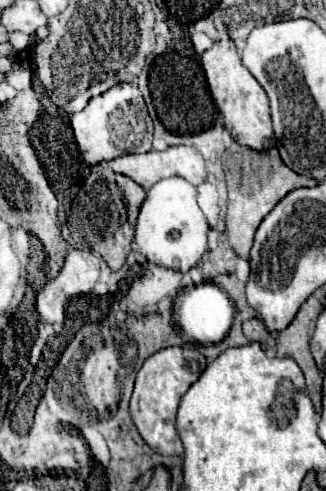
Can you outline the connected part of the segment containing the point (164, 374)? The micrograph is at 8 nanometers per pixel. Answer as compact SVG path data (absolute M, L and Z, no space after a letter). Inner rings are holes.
M165 348L157 354L149 356L141 370L137 372L135 390L131 396L131 418L141 434L141 438L149 444L151 450L163 456L179 456L183 454L183 444L175 430L175 414L181 396L189 390L189 386L201 376L205 370L205 356L195 348Z

